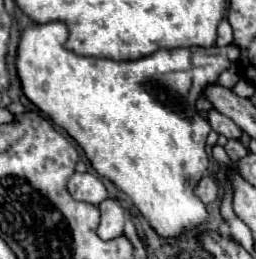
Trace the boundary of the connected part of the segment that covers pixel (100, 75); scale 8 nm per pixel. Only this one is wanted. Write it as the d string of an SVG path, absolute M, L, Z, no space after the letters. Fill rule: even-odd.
M51 21L45 25L31 23L21 33L17 49L17 73L23 93L35 103L55 125L61 125L85 151L91 167L117 185L139 209L153 231L163 239L177 239L209 221L207 205L195 195L197 183L207 173L209 157L205 151L209 121L197 111L195 103L207 85L237 63L239 51L227 47L187 47L161 49L137 61L113 61L97 57L79 57L65 49L67 25Z

